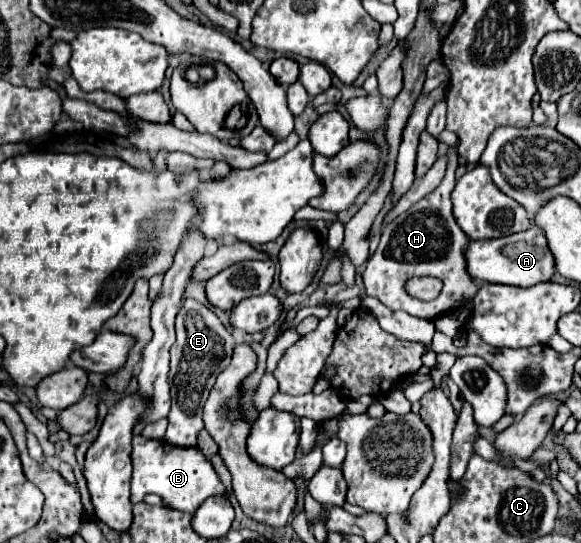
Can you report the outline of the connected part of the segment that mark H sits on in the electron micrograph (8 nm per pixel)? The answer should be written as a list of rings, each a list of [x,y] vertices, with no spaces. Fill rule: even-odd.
[[[450,147],[446,157],[448,169],[438,189],[426,195],[426,199],[418,201],[414,207],[410,207],[410,211],[398,215],[398,219],[394,219],[394,223],[390,223],[390,227],[382,231],[376,257],[372,255],[368,259],[366,269],[362,273],[368,297],[376,297],[388,309],[394,311],[402,309],[410,315],[424,319],[436,319],[438,315],[448,313],[456,301],[472,299],[478,291],[478,285],[470,279],[470,275],[466,275],[466,265],[462,259],[462,247],[466,247],[468,239],[452,215],[450,193],[456,183],[454,179],[454,171],[458,167],[456,147]],[[410,277],[440,277],[444,287],[436,299],[420,301],[406,293],[406,281]]]

